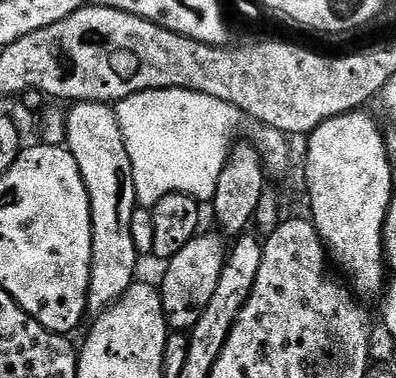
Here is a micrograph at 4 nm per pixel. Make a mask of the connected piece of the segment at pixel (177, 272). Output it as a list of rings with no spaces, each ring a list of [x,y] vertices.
[[[217,233],[204,234],[184,244],[184,248],[180,248],[180,252],[165,263],[166,275],[160,281],[160,293],[166,324],[171,331],[193,330],[200,316],[204,316],[204,308],[208,308],[212,292],[216,292],[216,284],[220,284],[220,272],[226,264],[227,251],[224,246],[222,250],[223,239]]]

